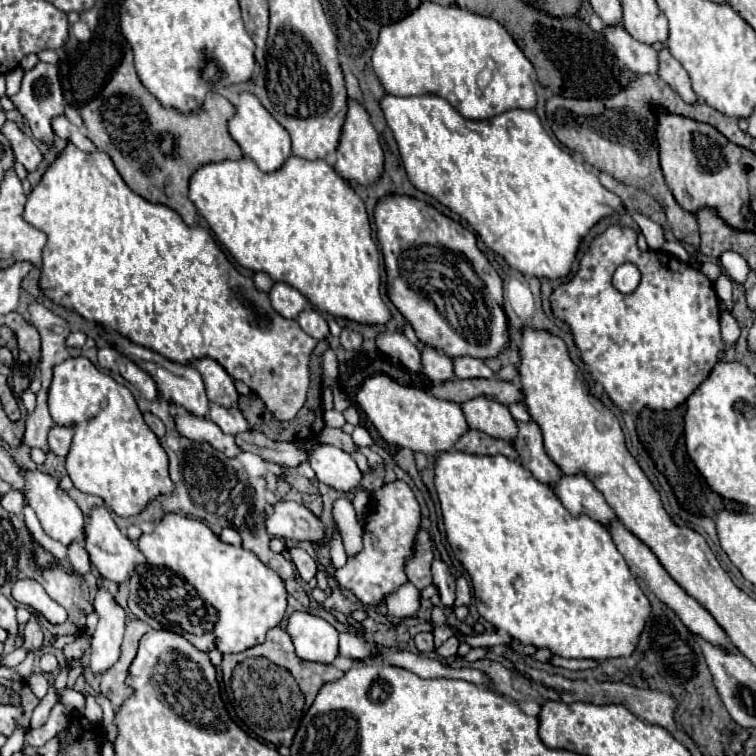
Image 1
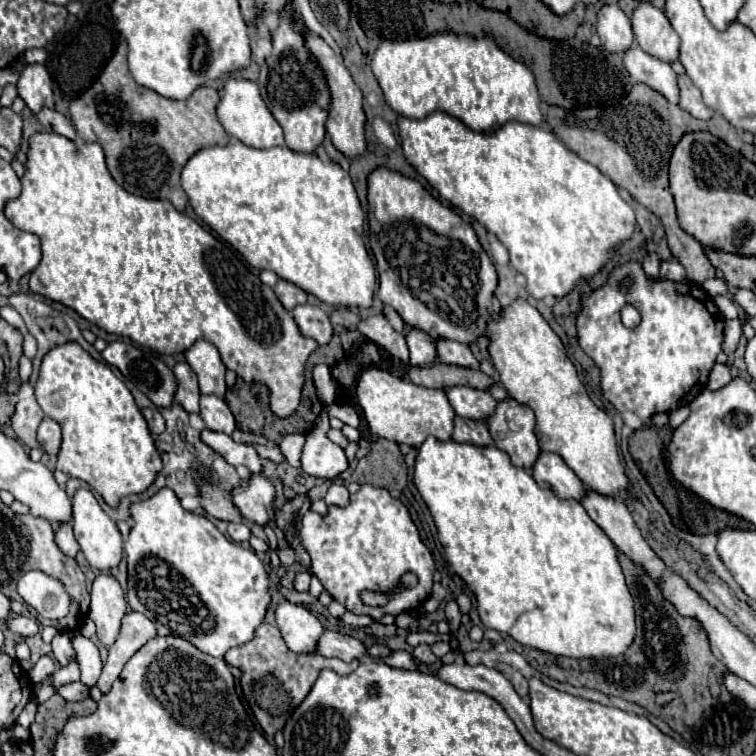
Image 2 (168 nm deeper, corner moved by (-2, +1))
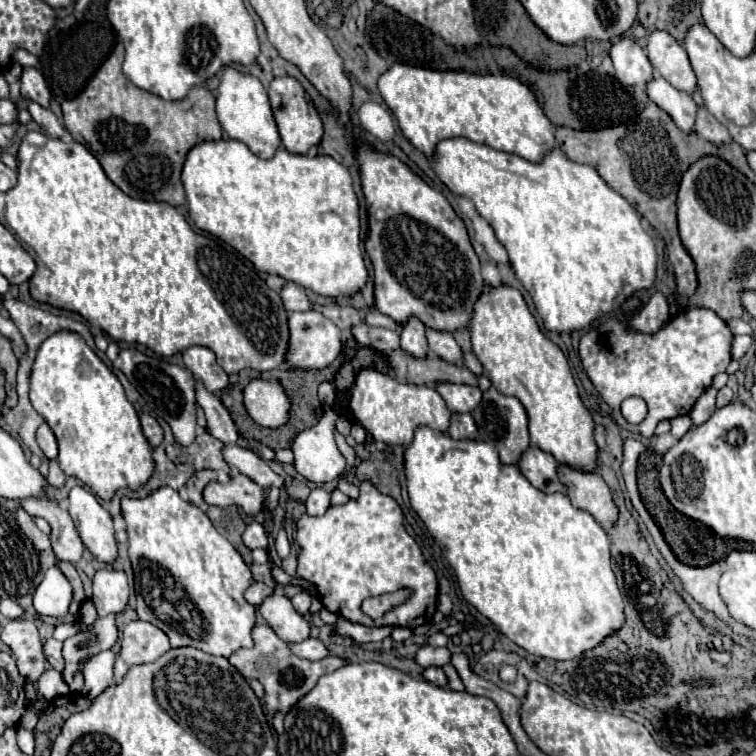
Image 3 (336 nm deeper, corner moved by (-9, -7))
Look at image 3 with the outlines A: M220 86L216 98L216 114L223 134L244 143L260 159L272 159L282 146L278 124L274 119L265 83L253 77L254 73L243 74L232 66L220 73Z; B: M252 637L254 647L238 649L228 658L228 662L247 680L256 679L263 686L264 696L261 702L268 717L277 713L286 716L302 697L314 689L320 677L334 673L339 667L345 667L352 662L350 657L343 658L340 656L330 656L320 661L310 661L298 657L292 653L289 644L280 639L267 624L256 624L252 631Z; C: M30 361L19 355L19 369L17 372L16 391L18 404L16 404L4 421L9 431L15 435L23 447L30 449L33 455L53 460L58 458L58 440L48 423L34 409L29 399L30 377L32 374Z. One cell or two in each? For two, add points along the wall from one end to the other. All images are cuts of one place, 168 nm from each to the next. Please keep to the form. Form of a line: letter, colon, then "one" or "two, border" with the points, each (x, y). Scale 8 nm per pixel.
A: one
B: one
C: two, border (44, 422), (35, 433), (37, 444), (43, 455)

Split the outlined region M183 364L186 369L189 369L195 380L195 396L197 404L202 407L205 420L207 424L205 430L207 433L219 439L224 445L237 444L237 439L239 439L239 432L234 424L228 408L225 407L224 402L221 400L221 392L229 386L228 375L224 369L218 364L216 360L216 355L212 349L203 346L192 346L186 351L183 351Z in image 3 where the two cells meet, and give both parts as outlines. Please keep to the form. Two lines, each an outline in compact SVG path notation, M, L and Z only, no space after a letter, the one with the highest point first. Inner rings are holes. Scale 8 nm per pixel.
M192 346L182 355L183 364L192 373L195 382L201 382L210 393L220 395L229 386L229 373L218 364L214 351L209 347Z
M195 382L195 396L205 414L207 424L204 429L207 433L219 439L225 446L237 444L239 432L221 396L207 391L201 382Z

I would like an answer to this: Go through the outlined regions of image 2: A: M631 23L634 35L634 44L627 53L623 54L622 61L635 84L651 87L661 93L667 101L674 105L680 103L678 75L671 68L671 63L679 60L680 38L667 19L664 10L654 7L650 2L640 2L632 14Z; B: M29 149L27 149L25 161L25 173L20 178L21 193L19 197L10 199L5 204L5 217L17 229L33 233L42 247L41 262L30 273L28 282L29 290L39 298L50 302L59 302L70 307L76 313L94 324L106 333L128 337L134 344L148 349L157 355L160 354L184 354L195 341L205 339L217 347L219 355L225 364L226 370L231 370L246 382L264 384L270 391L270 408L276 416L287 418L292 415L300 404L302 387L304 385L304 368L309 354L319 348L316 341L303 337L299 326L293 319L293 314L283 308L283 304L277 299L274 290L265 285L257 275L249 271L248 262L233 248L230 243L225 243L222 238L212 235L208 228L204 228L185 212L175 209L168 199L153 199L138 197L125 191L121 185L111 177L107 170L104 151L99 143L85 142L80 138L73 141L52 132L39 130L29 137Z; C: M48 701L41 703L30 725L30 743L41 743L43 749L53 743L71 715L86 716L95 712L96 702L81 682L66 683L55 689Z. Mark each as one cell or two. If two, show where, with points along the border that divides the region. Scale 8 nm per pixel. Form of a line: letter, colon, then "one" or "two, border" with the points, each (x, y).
A: two, border (634, 42), (652, 56), (670, 63)
B: one
C: two, border (55, 692), (67, 700), (89, 698)

